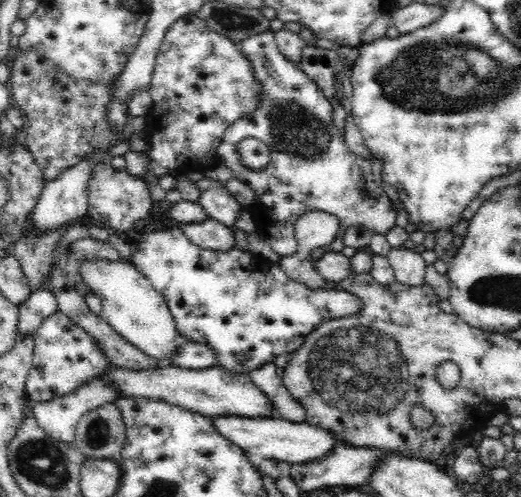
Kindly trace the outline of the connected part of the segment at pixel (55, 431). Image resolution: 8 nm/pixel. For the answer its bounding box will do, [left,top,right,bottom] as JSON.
[33,379,118,444]

